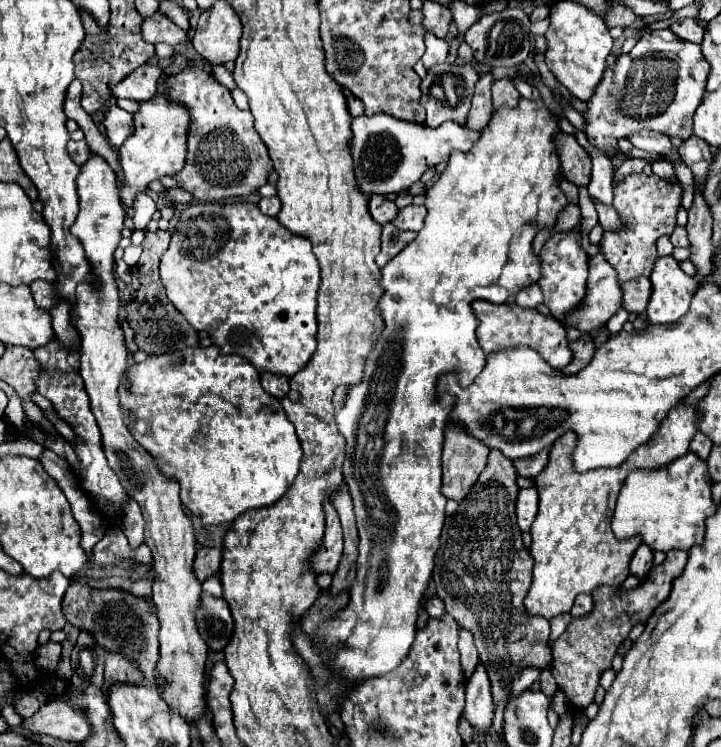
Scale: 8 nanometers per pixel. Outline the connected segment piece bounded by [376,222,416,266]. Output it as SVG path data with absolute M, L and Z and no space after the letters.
M386 222L384 230L382 230L382 250L376 256L376 262L382 266L394 254L398 254L400 250L404 250L414 238L416 238L414 232L402 232L402 230L394 228L394 222Z

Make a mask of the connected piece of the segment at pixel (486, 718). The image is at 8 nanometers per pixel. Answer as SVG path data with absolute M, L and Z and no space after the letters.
M478 664L474 674L470 676L466 684L466 706L464 706L464 718L478 730L486 730L492 724L494 706L490 696L490 680L486 674L486 668Z

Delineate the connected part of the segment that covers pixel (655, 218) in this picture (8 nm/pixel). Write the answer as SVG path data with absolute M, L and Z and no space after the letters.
M630 174L618 186L614 186L614 208L624 220L624 230L614 234L604 234L600 242L600 250L604 258L618 272L618 280L626 282L638 276L650 276L656 254L656 240L662 234L672 234L676 226L676 212L682 200L682 188L678 182L670 184L656 174Z

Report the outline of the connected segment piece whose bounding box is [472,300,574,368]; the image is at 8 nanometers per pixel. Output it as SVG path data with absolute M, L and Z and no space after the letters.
M474 300L472 310L480 320L476 334L486 354L494 354L516 346L528 346L536 350L552 368L564 368L574 358L570 342L566 338L566 328L558 324L558 320L554 320L552 316L544 316L534 308L518 308L518 304L492 304L488 300Z

